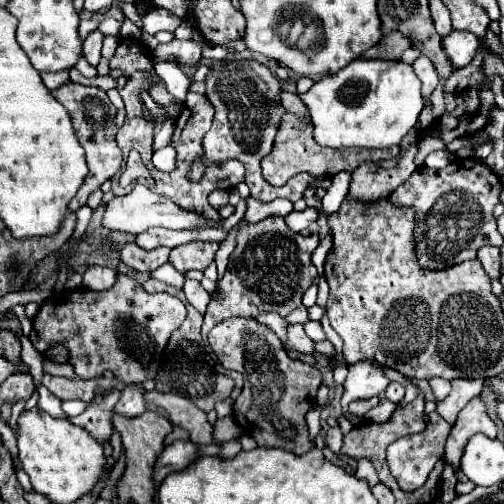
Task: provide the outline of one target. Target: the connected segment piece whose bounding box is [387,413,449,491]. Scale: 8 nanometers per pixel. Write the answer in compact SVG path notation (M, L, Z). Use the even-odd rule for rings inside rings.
M431 413L423 433L401 437L401 439L397 439L397 441L393 441L389 445L389 449L387 449L387 463L389 463L389 469L391 469L393 477L397 479L399 487L403 491L415 491L415 489L419 489L427 481L427 475L433 471L433 465L443 457L447 435L449 435L447 421L443 421L441 415Z

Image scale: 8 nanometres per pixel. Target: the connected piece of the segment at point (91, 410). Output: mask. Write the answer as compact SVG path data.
M119 391L109 393L105 399L95 399L91 407L87 407L81 415L69 417L69 421L87 433L91 433L99 443L111 437L111 409L119 401Z

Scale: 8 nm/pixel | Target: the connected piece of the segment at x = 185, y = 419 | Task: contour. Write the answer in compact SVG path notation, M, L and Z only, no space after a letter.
M145 391L145 401L153 403L169 413L173 425L179 425L189 431L191 441L197 445L209 445L213 441L213 427L209 425L205 413L197 409L185 397L175 393L159 393L159 391Z

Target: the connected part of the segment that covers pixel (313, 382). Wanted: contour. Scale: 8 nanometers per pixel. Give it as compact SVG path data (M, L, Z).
M231 317L231 319L221 321L219 325L215 325L209 331L207 339L209 339L213 353L217 355L219 363L225 369L235 369L245 375L243 391L233 405L233 419L243 429L243 433L255 437L259 447L279 447L279 449L285 449L295 455L303 455L303 453L311 451L313 445L309 443L305 415L309 409L315 407L315 395L321 385L321 373L313 365L289 359L279 337L267 325L261 325L259 321L249 319L249 317Z

